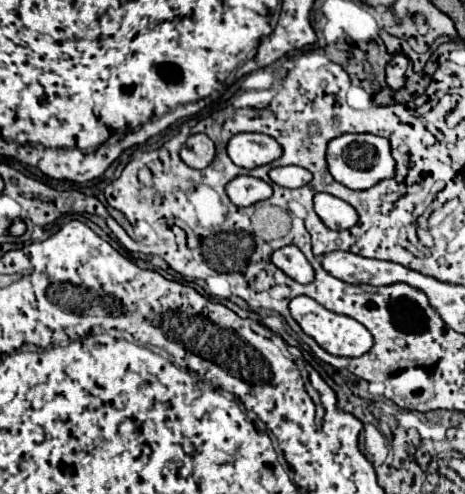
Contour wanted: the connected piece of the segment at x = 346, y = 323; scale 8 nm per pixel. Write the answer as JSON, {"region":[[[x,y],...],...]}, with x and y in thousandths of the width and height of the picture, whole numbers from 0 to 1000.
{"region":[[[637,599],[624,607],[624,632],[628,644],[645,656],[645,664],[671,680],[688,704],[697,704],[701,713],[718,717],[718,721],[778,721],[800,704],[800,680],[796,672],[766,648],[735,640],[735,636],[718,636],[710,628],[701,628],[692,615],[684,615],[680,607],[662,603],[662,599]]]}

